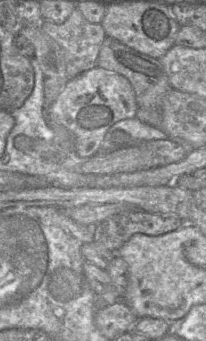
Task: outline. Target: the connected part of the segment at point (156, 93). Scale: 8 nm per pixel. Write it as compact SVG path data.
M106 36L99 52L97 67L118 73L130 82L138 105L136 117L139 120L154 127L161 124L163 101L172 87L159 59L144 55Z

